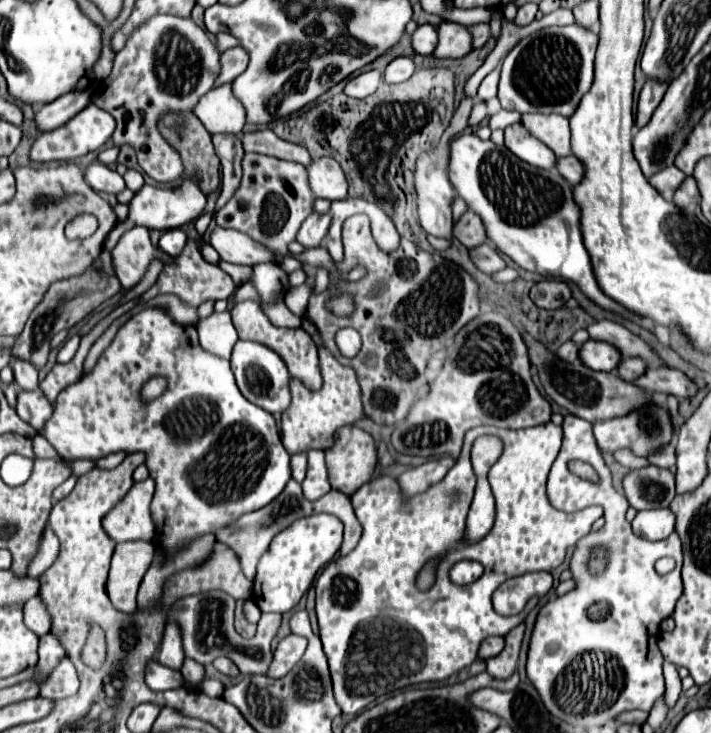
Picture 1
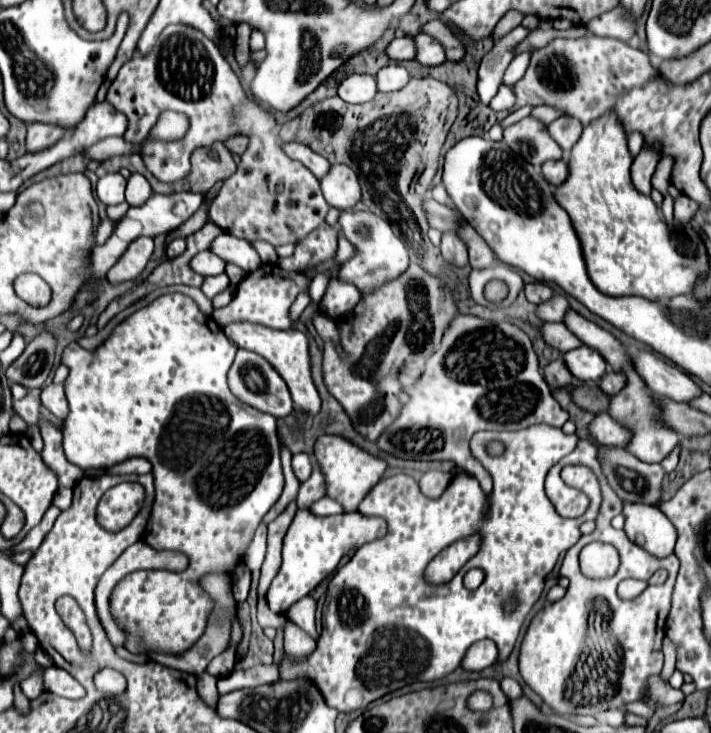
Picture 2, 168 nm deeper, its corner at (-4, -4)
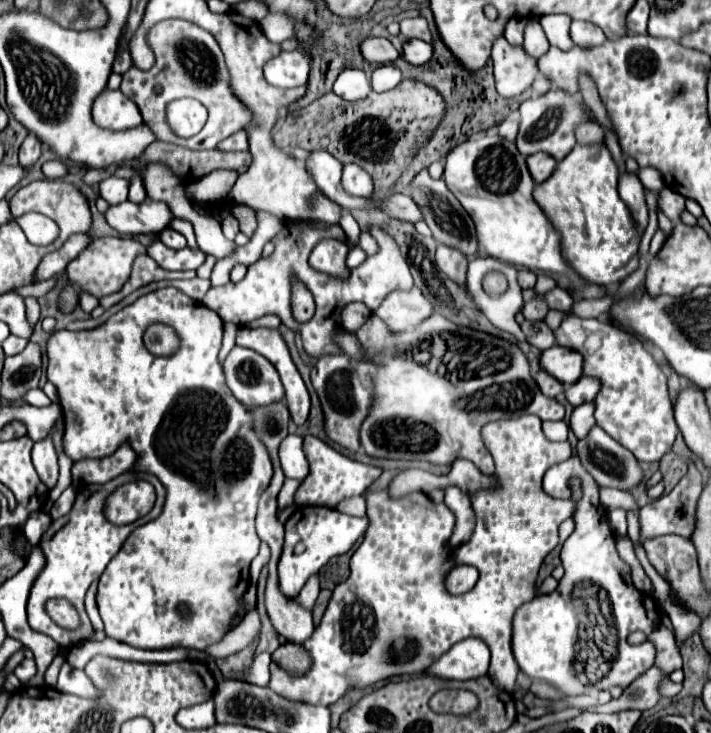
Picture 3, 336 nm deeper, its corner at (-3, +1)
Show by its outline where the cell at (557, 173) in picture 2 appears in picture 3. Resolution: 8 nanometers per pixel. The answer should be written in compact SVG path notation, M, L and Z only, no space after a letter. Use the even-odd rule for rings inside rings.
M537 152L537 154L527 156L527 168L529 168L529 172L531 172L531 178L533 178L537 184L545 182L545 180L551 176L551 172L555 170L555 166L557 166L555 158L551 158L551 156L545 154L545 152Z

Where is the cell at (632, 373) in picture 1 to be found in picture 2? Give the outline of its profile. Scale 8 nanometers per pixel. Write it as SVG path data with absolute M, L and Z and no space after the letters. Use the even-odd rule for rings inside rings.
M608 367L608 373L600 381L600 389L604 393L612 393L612 395L616 395L618 391L622 391L624 385L626 385L626 375L620 373L620 371L614 371L612 367Z

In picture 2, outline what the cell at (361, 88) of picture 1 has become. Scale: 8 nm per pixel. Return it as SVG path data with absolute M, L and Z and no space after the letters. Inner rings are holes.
M350 75L338 87L338 97L346 103L368 103L378 93L372 75Z

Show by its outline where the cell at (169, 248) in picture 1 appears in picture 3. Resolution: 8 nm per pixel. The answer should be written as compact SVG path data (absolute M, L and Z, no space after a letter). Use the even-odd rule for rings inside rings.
M165 228L165 230L163 230L163 232L159 232L157 236L159 236L159 240L161 240L165 246L169 246L169 248L173 248L173 250L181 250L181 248L185 248L185 246L187 246L185 236L183 236L181 232L171 230L171 228Z

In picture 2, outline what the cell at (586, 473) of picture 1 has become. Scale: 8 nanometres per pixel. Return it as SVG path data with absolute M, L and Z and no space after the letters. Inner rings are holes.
M532 425L520 431L478 431L470 441L470 451L494 479L494 489L490 497L492 507L486 521L482 519L486 497L484 497L484 491L480 489L480 483L470 473L458 473L450 481L442 497L438 499L430 499L422 495L418 483L410 475L404 475L404 473L378 481L378 485L370 489L370 493L362 499L358 511L366 517L382 517L388 523L388 533L372 543L364 543L356 551L356 555L334 573L334 577L328 583L322 633L320 633L316 651L306 661L300 661L300 665L292 665L284 661L280 667L280 677L296 679L304 673L320 687L330 707L342 713L352 713L356 709L364 709L368 703L408 683L436 681L436 679L446 677L448 673L452 673L454 669L462 665L462 659L466 651L470 649L470 645L480 639L496 641L500 649L500 659L504 661L514 649L514 643L518 639L518 633L526 615L530 613L536 599L540 599L544 591L546 575L554 569L560 553L568 551L580 539L582 535L580 525L584 521L596 519L596 513L602 503L598 479L592 473L592 469L586 465L566 465L562 469L564 483L584 491L590 497L590 507L582 517L578 517L578 521L560 517L544 493L544 477L548 469L554 463L558 463L564 455L568 455L576 447L576 441L578 441L576 435L566 435L562 429L548 427L548 425ZM486 441L502 441L506 445L504 455L490 457L484 449ZM474 529L480 529L482 533L480 553L476 553L454 575L450 583L426 585L422 573L428 561L436 557L450 543L470 535ZM474 567L486 573L486 581L482 581L482 585L478 587L478 593L476 591L472 593L462 585L464 573ZM510 595L516 595L520 599L520 607L514 613L504 613L500 603L504 603Z

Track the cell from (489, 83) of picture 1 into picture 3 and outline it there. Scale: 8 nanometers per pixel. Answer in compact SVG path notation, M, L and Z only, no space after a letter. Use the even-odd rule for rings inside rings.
M531 20L525 28L525 42L523 42L525 50L533 56L533 58L539 58L547 52L549 48L549 40L541 28L541 24L537 20Z

